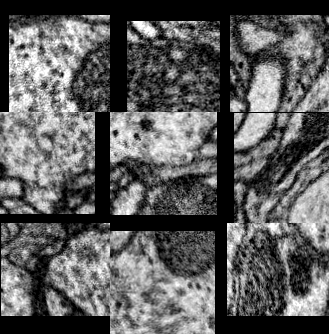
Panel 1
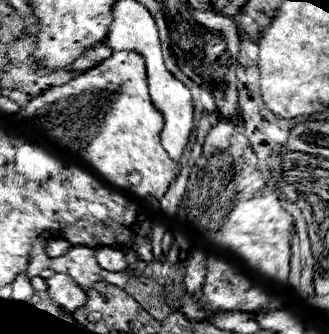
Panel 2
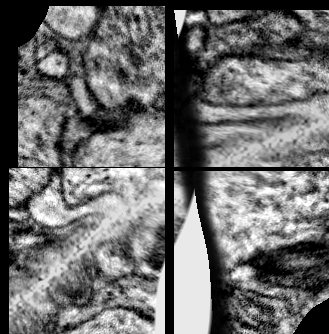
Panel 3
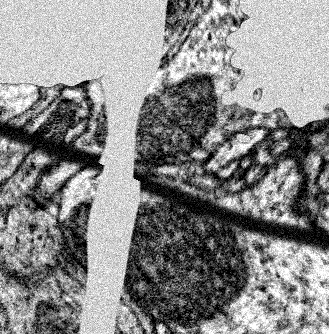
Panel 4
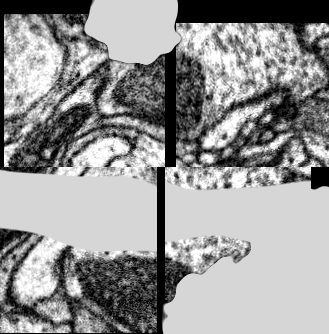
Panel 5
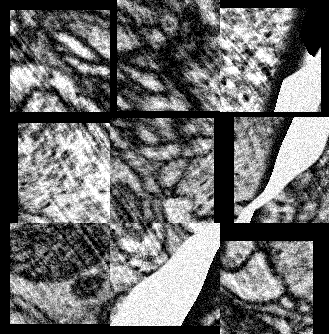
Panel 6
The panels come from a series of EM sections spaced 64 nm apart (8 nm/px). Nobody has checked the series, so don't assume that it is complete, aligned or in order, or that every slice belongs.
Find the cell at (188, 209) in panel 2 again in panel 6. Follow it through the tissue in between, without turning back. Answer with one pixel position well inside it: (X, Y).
(59, 161)

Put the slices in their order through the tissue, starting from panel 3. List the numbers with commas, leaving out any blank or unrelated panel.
3, 6, 2, 5, 1, 4

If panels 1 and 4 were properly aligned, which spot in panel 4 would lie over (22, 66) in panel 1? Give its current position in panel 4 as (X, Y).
(298, 305)

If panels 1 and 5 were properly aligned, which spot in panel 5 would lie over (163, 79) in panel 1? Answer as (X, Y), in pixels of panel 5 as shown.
(136, 299)

